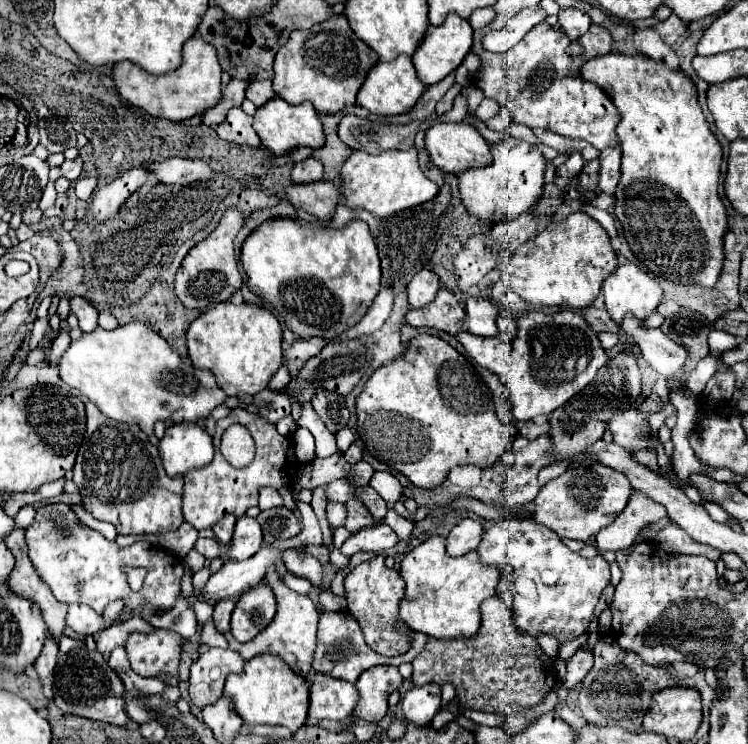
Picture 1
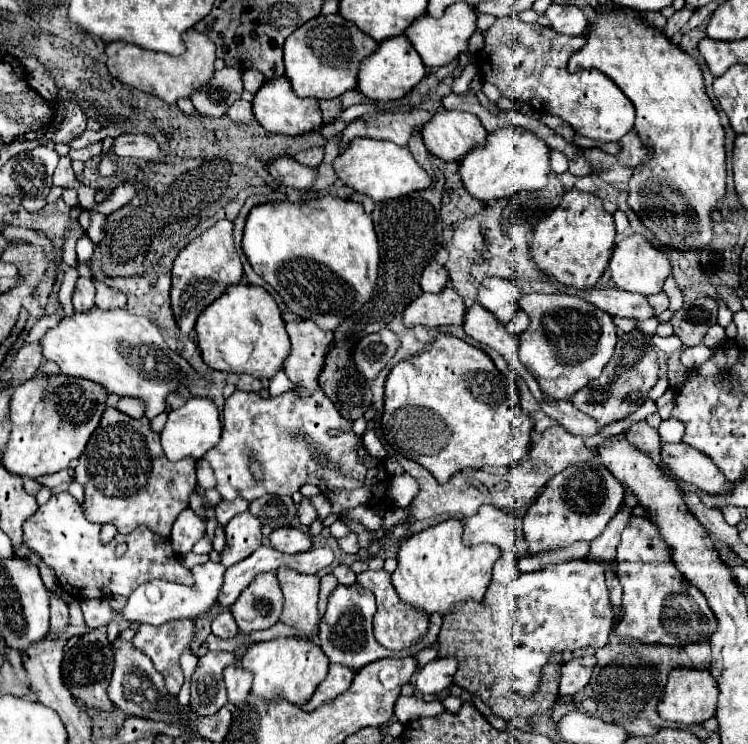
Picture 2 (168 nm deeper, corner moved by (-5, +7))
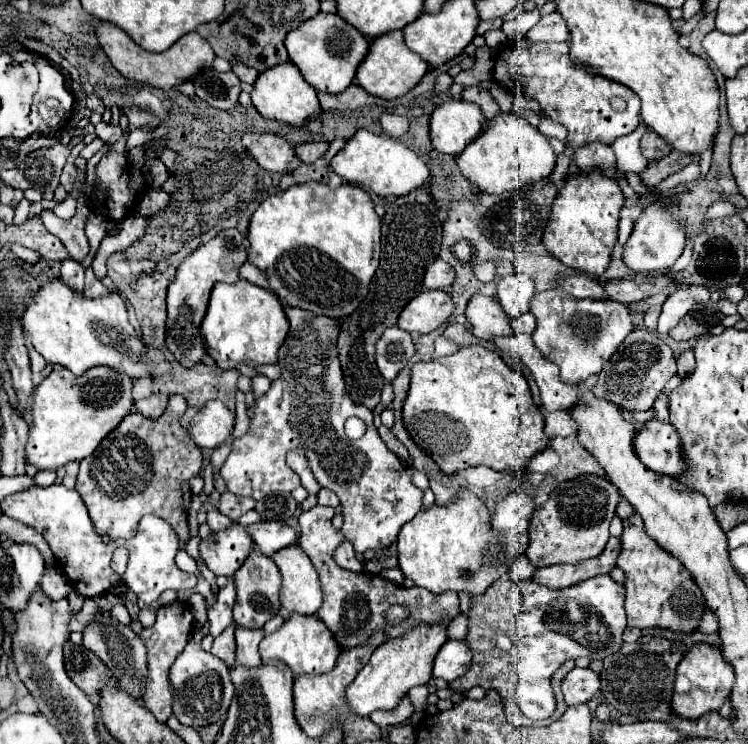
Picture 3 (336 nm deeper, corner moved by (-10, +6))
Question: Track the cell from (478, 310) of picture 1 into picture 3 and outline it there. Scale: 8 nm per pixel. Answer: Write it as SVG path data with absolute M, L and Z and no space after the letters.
M525 273L507 275L497 285L497 299L511 319L529 311L529 301L533 295L535 295L535 283Z

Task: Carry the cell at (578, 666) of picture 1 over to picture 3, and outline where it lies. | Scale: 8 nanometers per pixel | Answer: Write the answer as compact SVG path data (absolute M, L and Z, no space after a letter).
M575 667L569 671L561 683L561 691L567 705L581 705L593 699L593 695L599 691L599 675L591 669L579 669Z

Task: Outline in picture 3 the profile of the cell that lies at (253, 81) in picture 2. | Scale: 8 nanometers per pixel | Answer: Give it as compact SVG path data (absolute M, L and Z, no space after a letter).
M235 63L231 69L233 69L233 73L235 73L241 81L245 81L245 83L255 83L255 79L257 79L257 75L259 75L253 67L249 67L249 65L245 65L245 63Z

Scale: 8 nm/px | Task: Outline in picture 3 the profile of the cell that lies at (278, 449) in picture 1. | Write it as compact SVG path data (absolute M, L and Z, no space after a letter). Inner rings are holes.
M283 305L285 315L291 323L287 339L279 347L279 369L281 377L271 381L271 389L255 401L255 417L251 419L249 431L233 441L233 451L221 467L221 477L227 483L227 489L235 495L251 497L255 501L263 499L269 493L291 493L300 486L298 475L285 463L285 455L292 448L305 447L311 471L317 477L319 485L337 493L343 507L343 535L353 543L357 553L365 553L369 549L385 549L389 547L405 521L411 521L415 513L423 505L423 491L413 485L413 467L405 467L399 457L381 441L377 427L373 425L373 413L355 403L347 389L337 353L337 337L339 337L339 321L331 317L321 317L311 311L303 311L299 307ZM349 417L359 417L367 423L367 433L359 441L349 441L345 437L343 425Z

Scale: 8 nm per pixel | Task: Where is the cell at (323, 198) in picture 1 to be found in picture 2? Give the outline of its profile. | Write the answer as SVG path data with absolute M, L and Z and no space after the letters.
M278 158L276 162L272 162L268 166L270 174L288 188L296 188L296 190L312 190L314 182L316 182L316 168L310 166L302 166L298 162L294 162L294 158Z

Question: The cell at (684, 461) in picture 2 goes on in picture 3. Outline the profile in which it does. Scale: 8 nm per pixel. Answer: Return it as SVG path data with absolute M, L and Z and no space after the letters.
M651 419L633 437L633 449L645 467L663 475L681 475L683 459L679 447L679 435L669 421Z

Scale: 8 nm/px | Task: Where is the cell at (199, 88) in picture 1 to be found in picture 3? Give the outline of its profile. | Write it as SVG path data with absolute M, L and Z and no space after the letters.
M101 21L95 27L95 35L99 39L99 45L107 53L107 57L111 59L113 67L123 77L133 79L133 81L141 81L141 83L147 83L147 85L159 87L159 89L173 89L177 83L191 79L195 75L195 71L199 71L203 67L211 67L211 63L215 59L211 45L197 31L183 35L171 49L167 49L163 53L151 53L151 51L141 49L125 31L121 31L121 27L117 27L113 23Z

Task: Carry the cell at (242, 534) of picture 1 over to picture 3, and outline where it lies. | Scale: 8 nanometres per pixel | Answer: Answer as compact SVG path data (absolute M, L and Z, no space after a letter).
M233 523L227 529L211 533L209 539L199 543L199 553L205 565L219 577L231 577L253 551L251 537L243 525Z

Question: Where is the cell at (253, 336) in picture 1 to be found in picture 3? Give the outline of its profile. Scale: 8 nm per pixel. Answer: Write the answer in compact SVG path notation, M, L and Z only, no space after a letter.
M245 279L231 285L217 283L211 291L209 311L201 323L205 349L223 369L235 369L239 365L259 367L265 363L277 363L277 349L281 347L287 331L289 321L277 295Z

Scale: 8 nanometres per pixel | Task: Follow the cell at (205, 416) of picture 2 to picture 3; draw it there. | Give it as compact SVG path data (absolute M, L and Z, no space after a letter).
M211 401L193 417L191 439L201 449L215 449L231 435L233 425L235 413L231 413L225 403Z

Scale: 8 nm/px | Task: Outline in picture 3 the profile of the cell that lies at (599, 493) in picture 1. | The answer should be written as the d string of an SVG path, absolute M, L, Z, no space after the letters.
M583 475L579 479L559 485L547 503L543 503L529 529L529 547L525 555L535 567L549 567L555 563L579 563L603 553L609 539L609 523L619 503L619 491L597 475Z

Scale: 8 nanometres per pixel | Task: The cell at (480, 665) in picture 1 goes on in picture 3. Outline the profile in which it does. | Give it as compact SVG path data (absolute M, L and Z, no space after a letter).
M505 577L499 579L499 581L495 581L483 595L473 597L473 607L469 611L471 625L469 625L469 633L465 637L467 643L469 643L469 647L471 647L471 651L473 651L473 663L471 663L471 669L463 677L451 681L449 687L453 691L469 691L471 687L477 687L477 685L483 687L483 689L497 689L499 695L505 701L507 719L513 725L517 725L517 727L521 727L521 725L529 725L529 727L531 725L549 725L549 723L557 721L565 713L565 709L567 709L567 705L563 701L563 695L559 691L559 685L561 685L563 675L569 673L575 667L575 663L567 661L559 669L559 673L553 675L553 693L557 697L557 709L555 709L555 713L549 719L541 721L541 723L533 723L531 719L527 719L523 715L523 711L519 711L519 705L517 705L517 699L515 699L515 689L517 689L517 683L519 683L519 677L517 677L517 653L519 653L517 613L521 611L521 607L523 607L523 595L521 595L517 583L513 583L511 579L505 579Z

